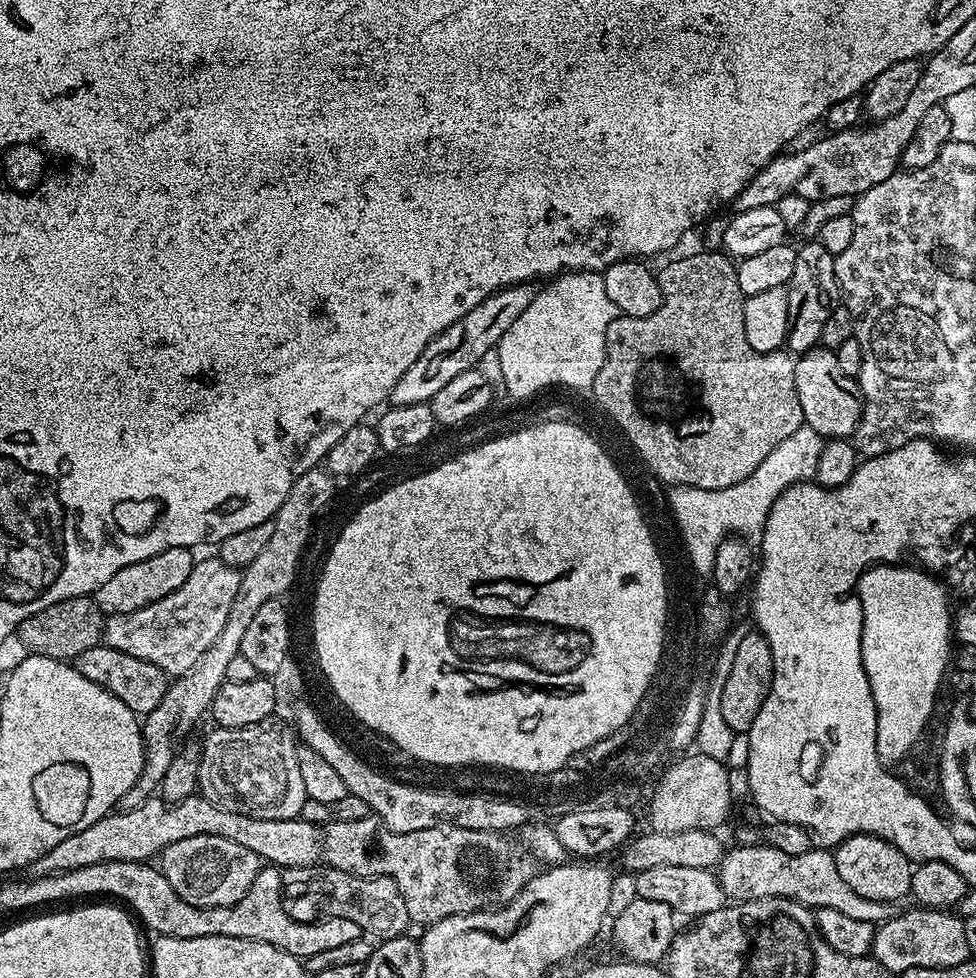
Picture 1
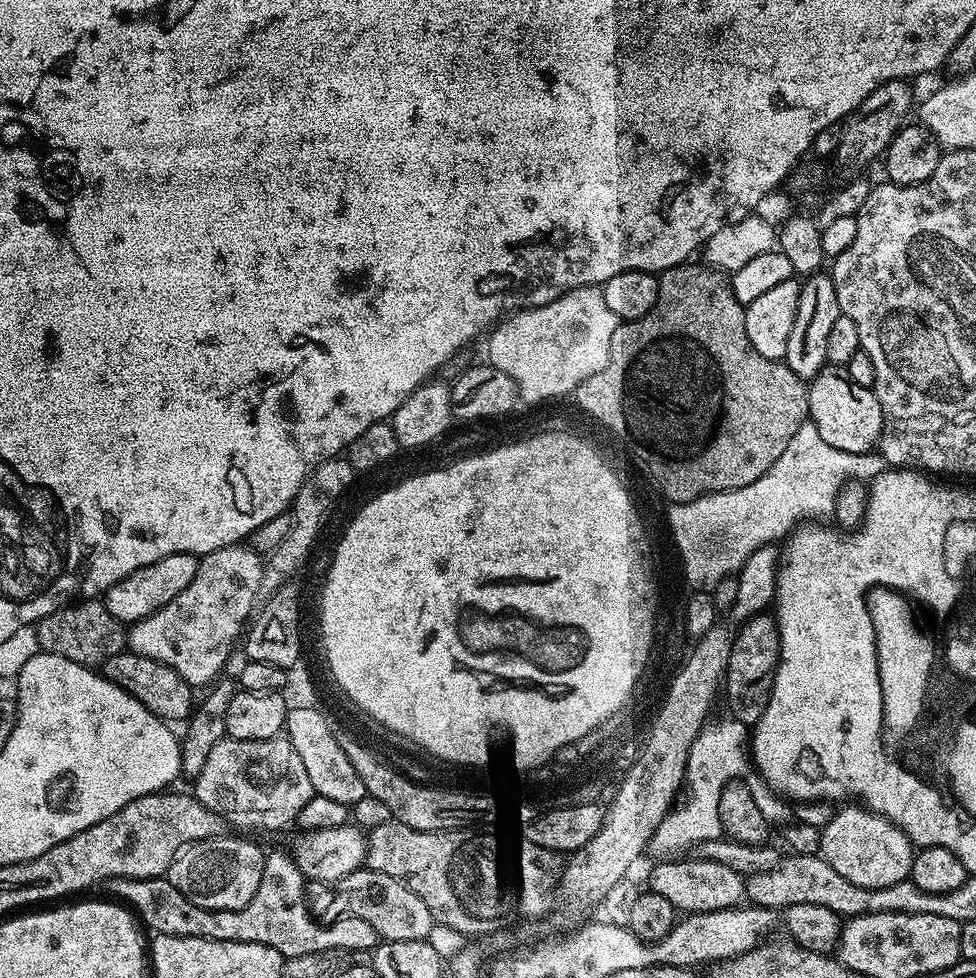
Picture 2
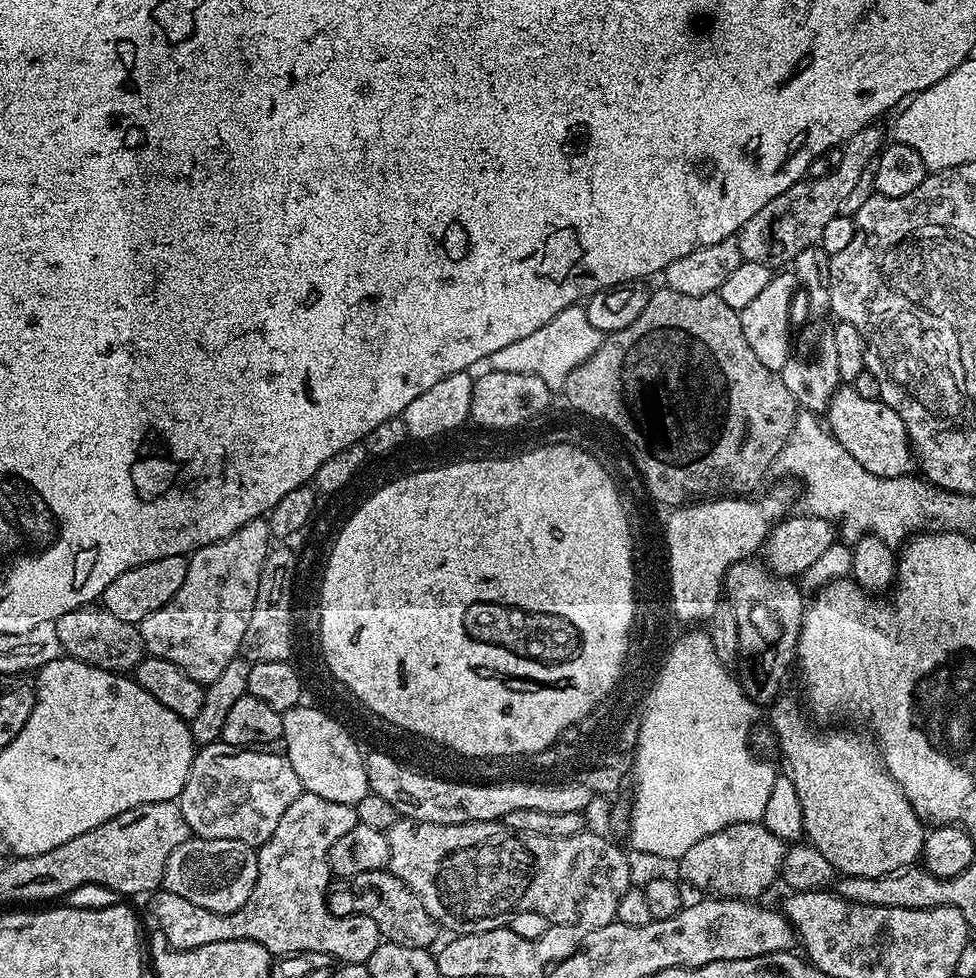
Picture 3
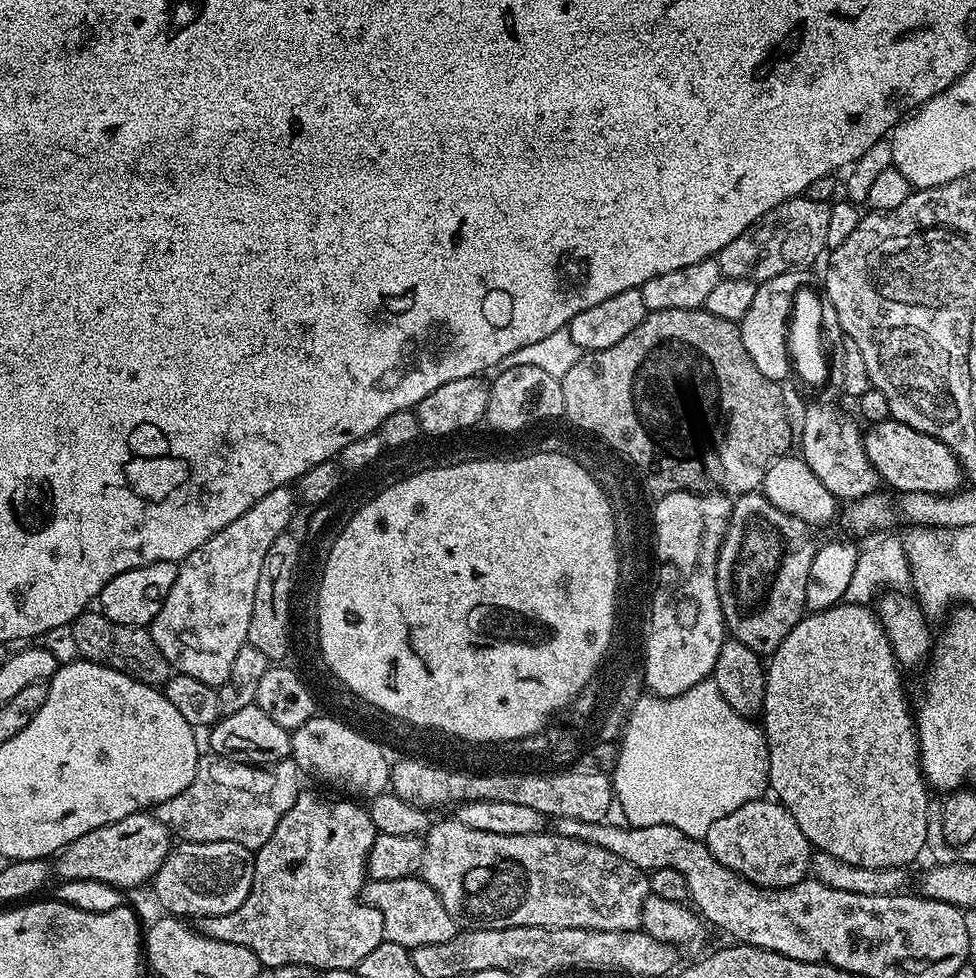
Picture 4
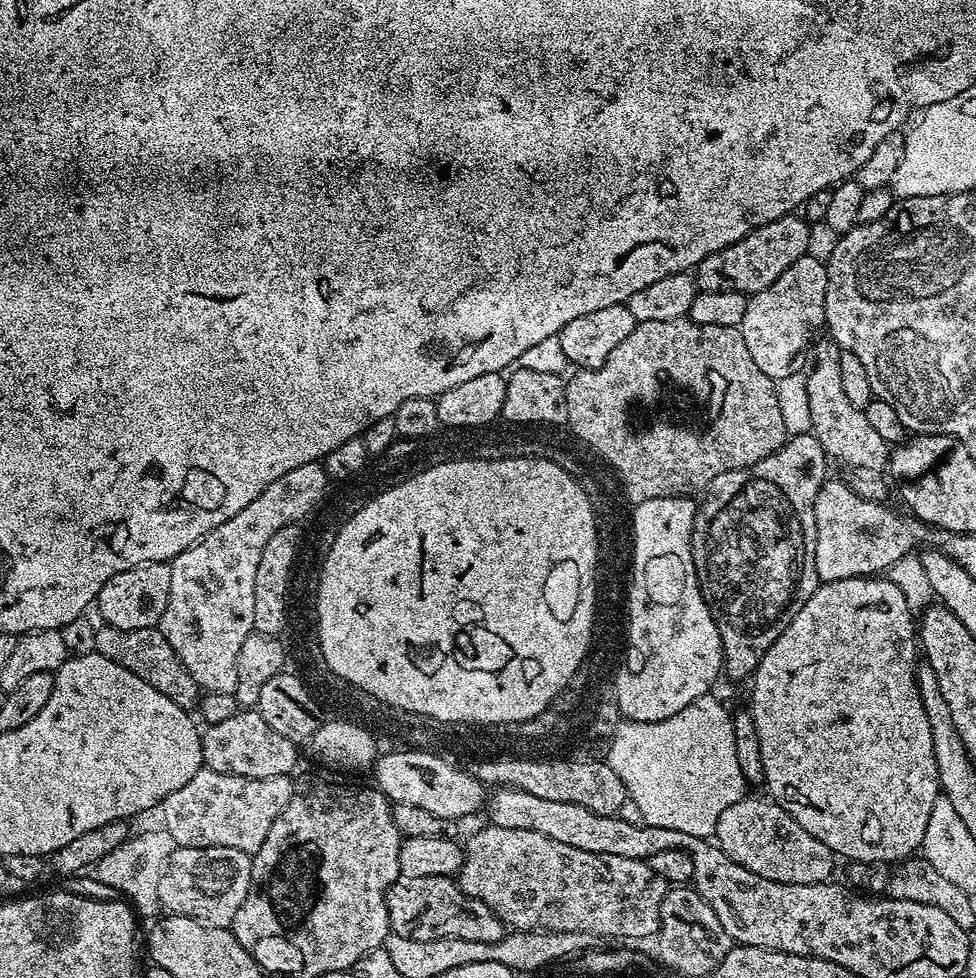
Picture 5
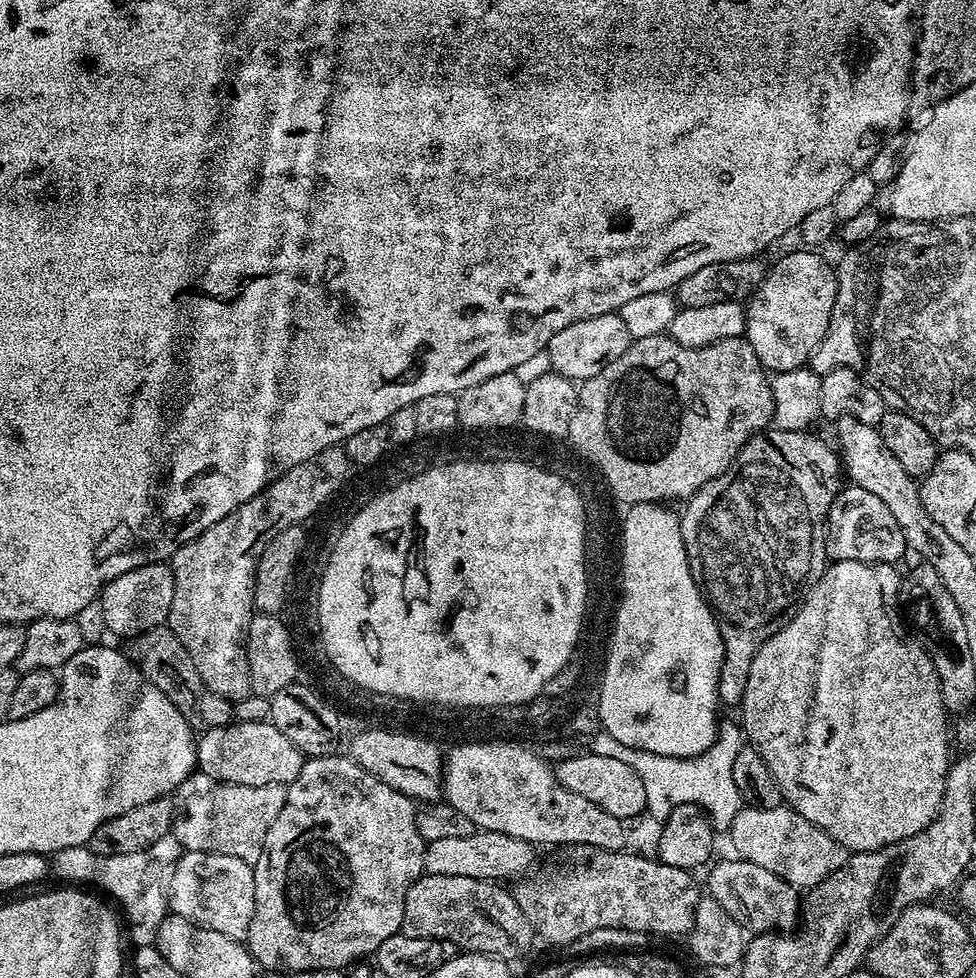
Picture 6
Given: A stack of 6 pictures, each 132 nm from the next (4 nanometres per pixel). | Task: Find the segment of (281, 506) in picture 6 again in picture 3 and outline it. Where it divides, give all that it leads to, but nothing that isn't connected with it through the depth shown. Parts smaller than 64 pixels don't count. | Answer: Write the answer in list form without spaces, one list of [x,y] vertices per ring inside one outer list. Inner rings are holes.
[[[267,519],[251,520],[246,522],[246,526],[234,530],[234,534],[225,540],[205,544],[188,556],[186,582],[182,582],[178,594],[174,594],[166,606],[147,616],[138,625],[147,655],[174,662],[174,666],[205,686],[214,682],[214,678],[226,670],[226,665],[240,656],[242,634],[246,634],[246,626],[250,626],[250,614],[254,614],[254,608],[262,596],[260,575],[267,558],[267,526]]]

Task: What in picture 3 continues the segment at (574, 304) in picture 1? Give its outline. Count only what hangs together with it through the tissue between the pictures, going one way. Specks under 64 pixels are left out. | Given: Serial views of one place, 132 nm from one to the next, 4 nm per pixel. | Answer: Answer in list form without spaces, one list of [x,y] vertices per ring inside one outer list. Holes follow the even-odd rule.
[[[572,305],[529,337],[520,338],[518,342],[495,351],[488,361],[506,370],[534,370],[542,374],[550,384],[558,384],[568,370],[574,370],[574,364],[578,360],[582,360],[590,352],[597,352],[603,337],[604,334],[592,326],[587,309],[581,305]]]

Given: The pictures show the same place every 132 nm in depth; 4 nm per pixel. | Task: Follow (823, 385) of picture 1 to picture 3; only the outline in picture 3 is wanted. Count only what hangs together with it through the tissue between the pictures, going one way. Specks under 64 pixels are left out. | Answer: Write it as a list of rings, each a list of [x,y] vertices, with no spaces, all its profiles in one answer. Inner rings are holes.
[[[841,386],[836,389],[828,404],[826,427],[832,433],[833,438],[840,442],[870,473],[882,478],[898,478],[913,471],[914,453],[908,439],[906,426],[899,414],[890,406],[886,406],[883,400],[862,398],[862,394],[858,394],[855,387]]]

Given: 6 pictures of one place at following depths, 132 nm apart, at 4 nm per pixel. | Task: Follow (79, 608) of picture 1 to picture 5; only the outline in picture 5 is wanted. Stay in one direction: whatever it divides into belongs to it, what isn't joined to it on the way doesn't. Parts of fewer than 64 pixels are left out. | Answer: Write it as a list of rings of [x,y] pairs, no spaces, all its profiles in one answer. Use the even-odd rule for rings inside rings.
[[[107,626],[96,629],[96,653],[110,658],[110,662],[118,662],[118,666],[130,670],[130,674],[138,674],[142,682],[150,682],[154,690],[166,694],[179,708],[192,710],[202,699],[202,689],[190,678],[190,670],[174,654],[174,646],[166,642],[159,627],[143,628],[142,630],[118,630]]]

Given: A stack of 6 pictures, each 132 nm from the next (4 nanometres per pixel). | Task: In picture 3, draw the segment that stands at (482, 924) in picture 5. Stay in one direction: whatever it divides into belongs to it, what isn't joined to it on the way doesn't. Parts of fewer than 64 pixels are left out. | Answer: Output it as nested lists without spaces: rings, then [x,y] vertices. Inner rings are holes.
[[[387,870],[363,872],[337,883],[329,891],[328,908],[336,916],[358,915],[371,918],[374,926],[378,926],[381,937],[390,944],[431,949],[437,943],[436,919],[428,913],[426,906],[422,906],[422,902],[411,890],[393,872]]]

